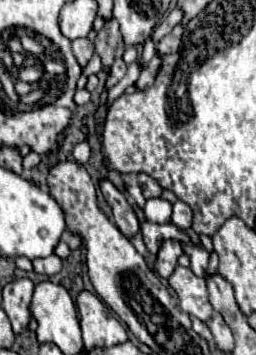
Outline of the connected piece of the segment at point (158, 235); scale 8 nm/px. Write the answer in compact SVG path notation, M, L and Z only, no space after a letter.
M142 222L142 236L144 236L144 244L148 248L150 254L156 254L162 246L162 242L166 240L166 236L170 238L178 238L180 240L180 230L174 228L172 224L168 226L160 226L160 224L150 224L150 222Z

